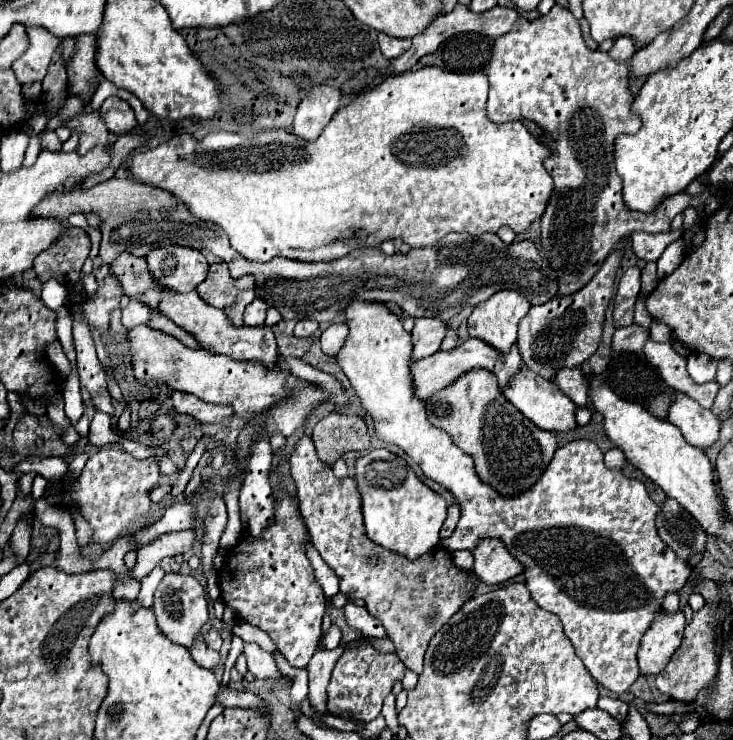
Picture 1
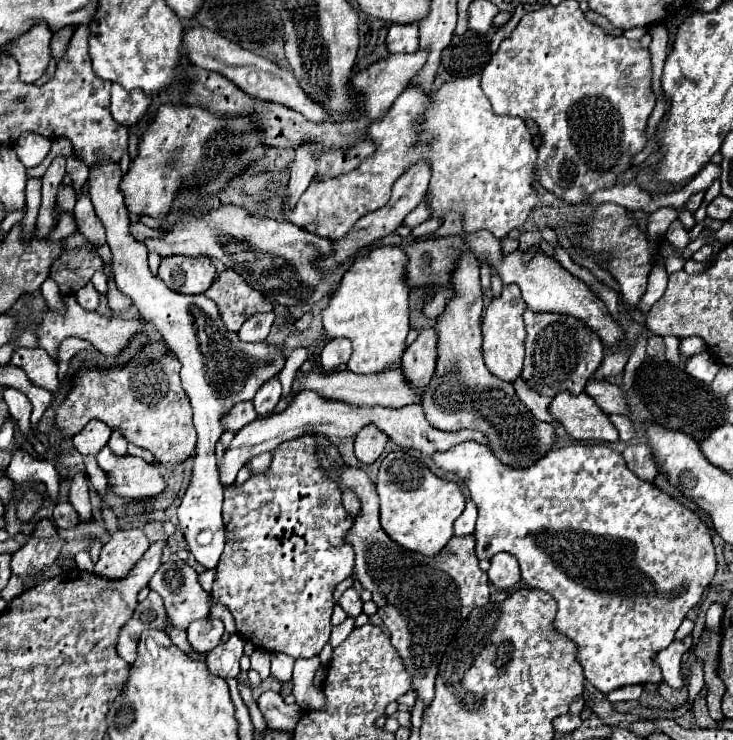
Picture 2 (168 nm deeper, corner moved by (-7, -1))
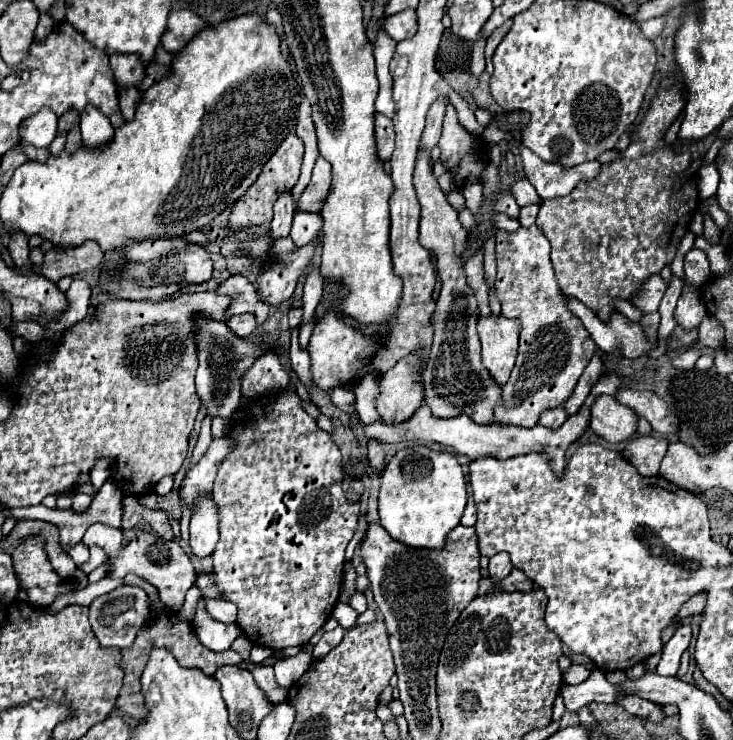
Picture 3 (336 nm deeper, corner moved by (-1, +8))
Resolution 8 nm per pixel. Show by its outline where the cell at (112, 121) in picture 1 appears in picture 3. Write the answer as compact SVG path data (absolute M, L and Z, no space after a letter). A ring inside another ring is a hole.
M111 56L111 72L115 78L117 88L139 86L145 76L145 64L137 64L133 56Z

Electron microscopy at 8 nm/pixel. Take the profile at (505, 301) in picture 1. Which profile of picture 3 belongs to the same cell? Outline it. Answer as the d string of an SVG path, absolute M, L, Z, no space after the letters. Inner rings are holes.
M495 314L479 316L477 332L483 346L483 366L499 384L505 384L517 358L519 322Z

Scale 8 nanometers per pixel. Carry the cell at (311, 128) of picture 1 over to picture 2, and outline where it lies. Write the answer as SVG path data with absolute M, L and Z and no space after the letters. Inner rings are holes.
M305 143L295 151L295 161L291 167L291 177L289 177L289 201L291 205L295 205L295 201L299 201L299 197L303 195L303 191L309 187L315 169L317 169L317 155L313 153L313 145Z

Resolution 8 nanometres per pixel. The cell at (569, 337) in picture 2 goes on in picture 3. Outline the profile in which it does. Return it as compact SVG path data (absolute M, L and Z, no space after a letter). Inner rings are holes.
M537 226L519 228L517 232L497 232L497 296L501 314L521 322L519 356L509 382L503 386L503 404L495 408L499 424L513 424L531 428L545 408L563 404L597 352L589 332L577 318L569 316L561 304L561 290L555 278L550 258L549 240Z

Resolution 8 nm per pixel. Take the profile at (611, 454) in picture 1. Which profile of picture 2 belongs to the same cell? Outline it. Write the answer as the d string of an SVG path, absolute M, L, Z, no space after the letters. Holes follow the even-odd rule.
M629 445L623 451L623 459L627 467L645 481L653 481L659 475L659 467L655 465L655 457L651 457L651 449L647 449L647 445Z

